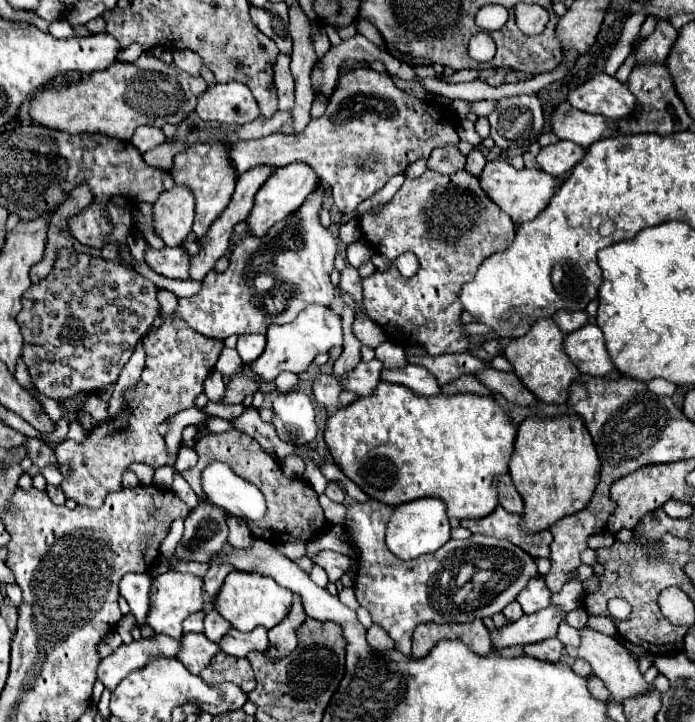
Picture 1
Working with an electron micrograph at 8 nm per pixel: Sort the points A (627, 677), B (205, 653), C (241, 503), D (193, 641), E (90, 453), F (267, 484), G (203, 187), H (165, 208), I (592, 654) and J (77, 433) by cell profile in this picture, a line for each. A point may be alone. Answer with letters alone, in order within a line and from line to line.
A I
B D
C
E
F
G
H
J

